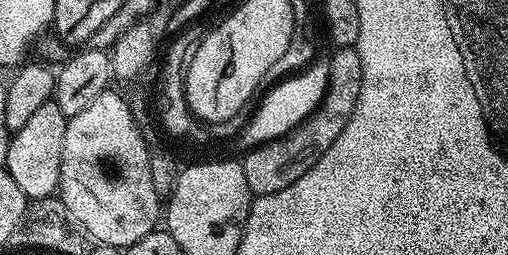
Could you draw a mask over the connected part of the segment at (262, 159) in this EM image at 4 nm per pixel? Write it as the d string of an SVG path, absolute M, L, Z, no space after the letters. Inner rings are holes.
M356 47L337 48L334 53L329 56L329 84L317 108L289 132L244 153L245 157L240 163L243 174L247 174L249 191L254 197L281 193L286 186L296 184L303 174L307 174L307 170L311 170L311 166L315 166L315 162L319 162L319 158L323 158L323 154L327 154L327 146L331 146L335 138L343 134L343 126L351 124L355 102L359 102L359 86L363 86L363 64Z

